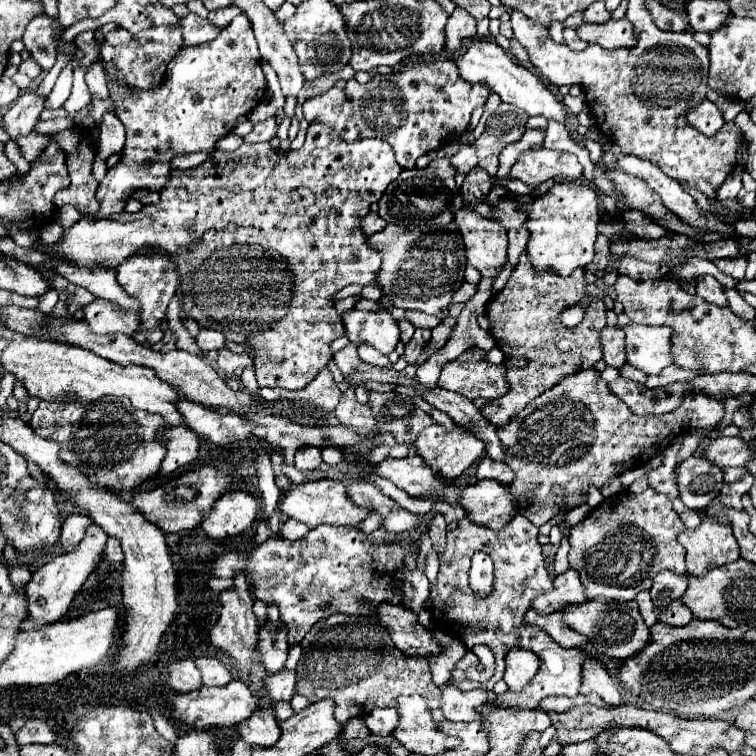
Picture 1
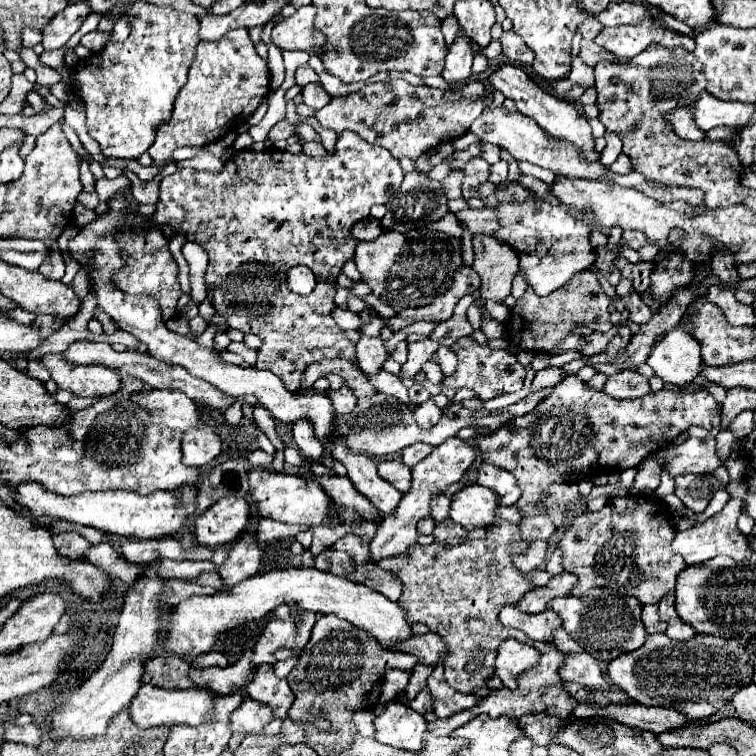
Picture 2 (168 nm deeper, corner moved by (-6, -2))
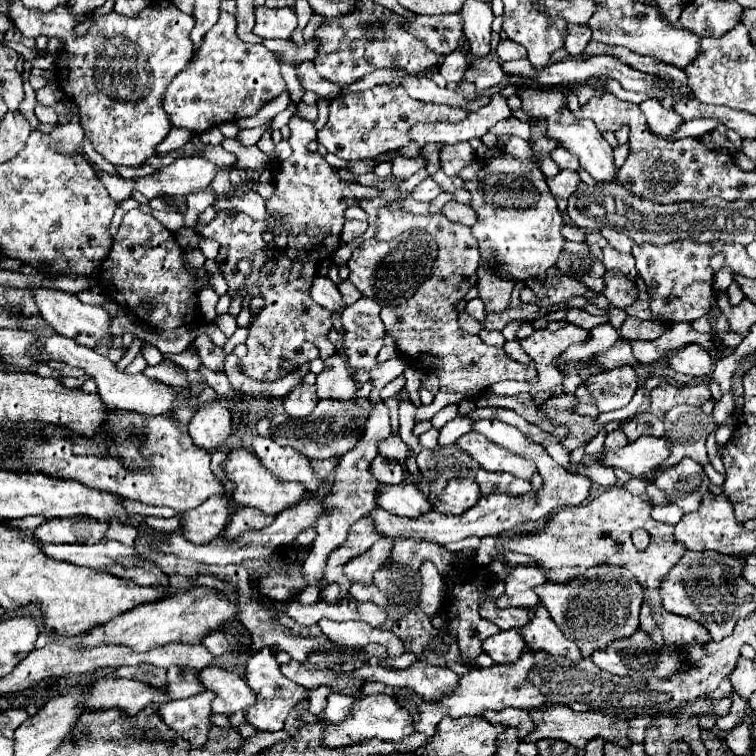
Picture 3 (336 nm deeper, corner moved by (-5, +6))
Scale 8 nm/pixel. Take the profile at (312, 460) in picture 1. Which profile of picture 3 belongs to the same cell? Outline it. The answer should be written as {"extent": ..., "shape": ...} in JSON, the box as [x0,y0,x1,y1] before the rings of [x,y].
{"extent":[283,384,319,418],"shape":[[[307,384],[295,386],[283,398],[283,406],[291,418],[305,418],[307,414],[311,414],[311,410],[315,408],[317,402],[319,402],[319,398],[317,398],[315,386],[307,386]]]}

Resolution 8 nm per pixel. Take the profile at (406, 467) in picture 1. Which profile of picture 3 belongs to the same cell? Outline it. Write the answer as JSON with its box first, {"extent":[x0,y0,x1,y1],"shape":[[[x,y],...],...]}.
{"extent":[371,456,405,484],"shape":[[[375,456],[373,464],[371,464],[371,472],[383,484],[401,484],[403,474],[405,474],[401,464],[395,464],[391,460],[383,460],[383,456]]]}

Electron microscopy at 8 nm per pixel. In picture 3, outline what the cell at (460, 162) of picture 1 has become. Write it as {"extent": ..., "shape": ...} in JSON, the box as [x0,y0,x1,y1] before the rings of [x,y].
{"extent":[413,176,441,202],"shape":[[[429,176],[427,180],[423,180],[415,190],[413,190],[413,198],[417,202],[431,202],[437,194],[441,194],[441,188],[433,182],[433,178]]]}

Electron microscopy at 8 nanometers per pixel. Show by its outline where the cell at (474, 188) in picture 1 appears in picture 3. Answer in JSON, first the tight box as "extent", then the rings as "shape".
{"extent":[439,142,473,176],"shape":[[[459,142],[459,144],[441,144],[439,148],[439,164],[447,176],[457,176],[463,166],[467,166],[473,158],[473,148],[469,142]]]}

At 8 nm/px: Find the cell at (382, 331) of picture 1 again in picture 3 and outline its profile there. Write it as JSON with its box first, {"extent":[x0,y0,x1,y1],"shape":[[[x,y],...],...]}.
{"extent":[309,276,345,312],"shape":[[[315,276],[309,292],[317,304],[321,304],[323,308],[327,308],[331,312],[341,312],[345,308],[345,302],[343,302],[337,286],[327,276]]]}

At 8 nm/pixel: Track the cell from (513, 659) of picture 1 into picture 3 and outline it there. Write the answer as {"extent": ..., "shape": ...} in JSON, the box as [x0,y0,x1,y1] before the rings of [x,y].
{"extent":[483,630,525,664],"shape":[[[499,630],[483,642],[483,652],[487,652],[497,664],[507,664],[519,660],[525,644],[517,630]]]}

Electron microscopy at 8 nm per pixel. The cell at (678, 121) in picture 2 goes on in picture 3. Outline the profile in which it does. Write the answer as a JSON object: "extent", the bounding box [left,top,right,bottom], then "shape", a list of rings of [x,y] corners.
{"extent":[639,100,683,136],"shape":[[[645,100],[639,104],[639,108],[645,114],[647,124],[655,134],[669,136],[671,132],[675,132],[683,124],[683,118],[675,110],[665,110],[659,104],[659,100]]]}

